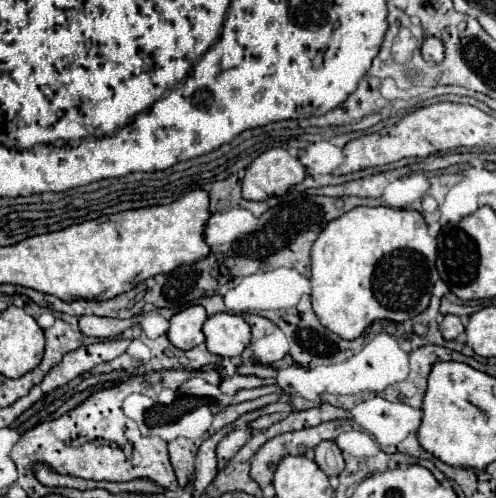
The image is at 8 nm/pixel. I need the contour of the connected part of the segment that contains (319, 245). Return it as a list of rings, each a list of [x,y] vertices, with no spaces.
[[[388,206],[354,208],[332,220],[312,246],[312,306],[318,320],[344,340],[358,338],[372,322],[390,320],[406,322],[428,308],[434,282],[440,278],[436,270],[436,238],[428,234],[428,226],[416,210],[394,210]]]

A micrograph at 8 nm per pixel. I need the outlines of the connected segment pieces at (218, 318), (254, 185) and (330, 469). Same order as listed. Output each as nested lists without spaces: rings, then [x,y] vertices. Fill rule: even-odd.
[[[214,314],[204,322],[206,348],[220,358],[236,358],[250,344],[250,326],[240,314]]]
[[[272,148],[260,154],[246,170],[246,176],[242,178],[242,196],[246,200],[266,200],[270,196],[282,196],[292,186],[300,184],[306,178],[306,170],[300,164],[296,156],[290,156],[284,148]]]
[[[330,440],[322,442],[322,444],[316,446],[314,452],[316,452],[314,462],[318,464],[318,468],[320,468],[326,476],[338,476],[338,474],[344,470],[342,452],[340,452],[340,448],[338,448],[334,442],[330,442]]]

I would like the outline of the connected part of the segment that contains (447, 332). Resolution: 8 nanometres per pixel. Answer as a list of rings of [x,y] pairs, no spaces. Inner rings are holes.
[[[448,314],[448,316],[444,316],[444,320],[440,324],[440,330],[442,330],[444,340],[456,340],[464,332],[464,324],[458,316]]]

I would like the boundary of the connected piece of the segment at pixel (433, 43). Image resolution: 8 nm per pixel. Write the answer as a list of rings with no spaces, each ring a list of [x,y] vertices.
[[[428,36],[426,40],[424,40],[424,44],[422,44],[422,56],[424,56],[424,60],[428,60],[428,62],[442,62],[444,60],[444,44],[438,40],[438,38],[432,38],[432,36]]]

